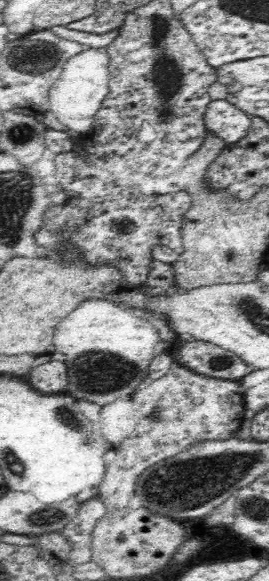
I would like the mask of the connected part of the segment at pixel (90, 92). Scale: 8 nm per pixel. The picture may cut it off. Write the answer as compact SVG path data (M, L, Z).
M85 48L64 62L62 72L55 83L49 87L50 111L67 127L67 131L71 135L82 138L93 127L95 114L109 93L109 81L110 57L107 48Z

